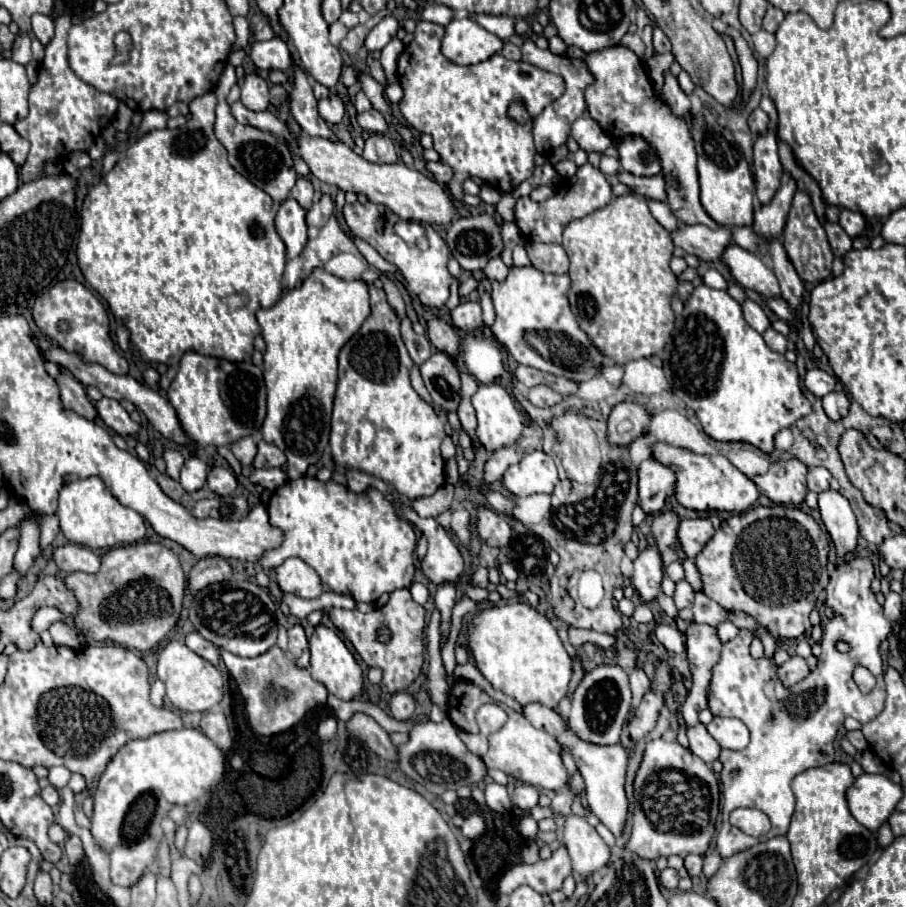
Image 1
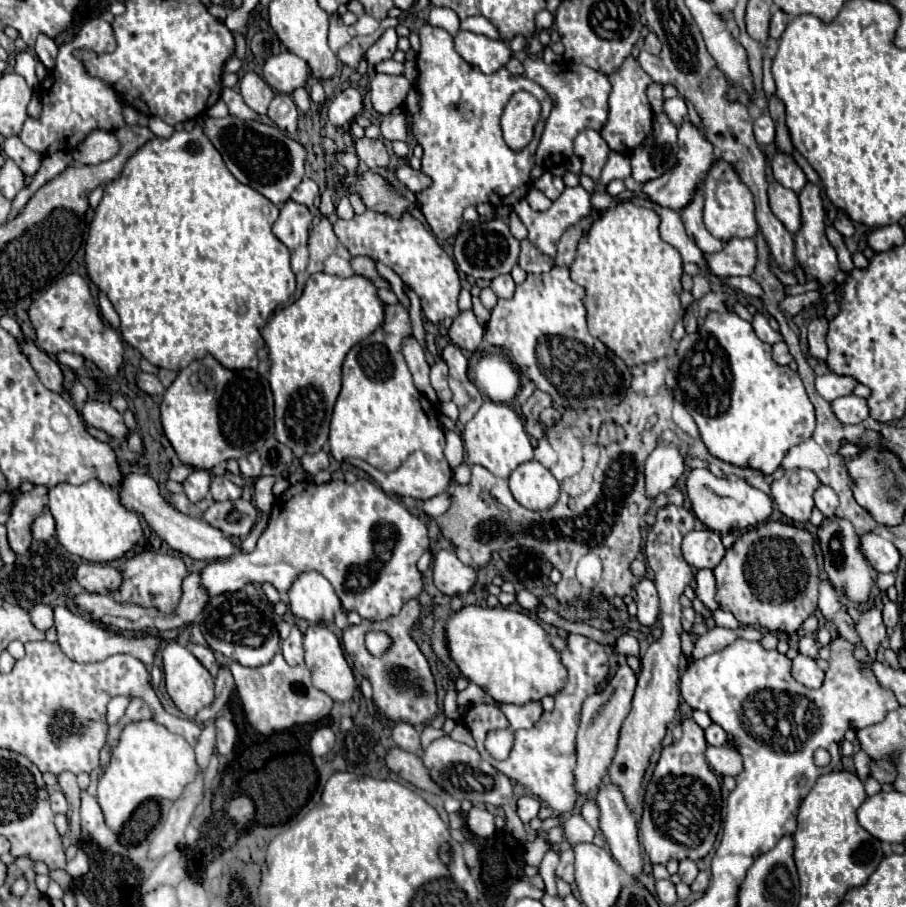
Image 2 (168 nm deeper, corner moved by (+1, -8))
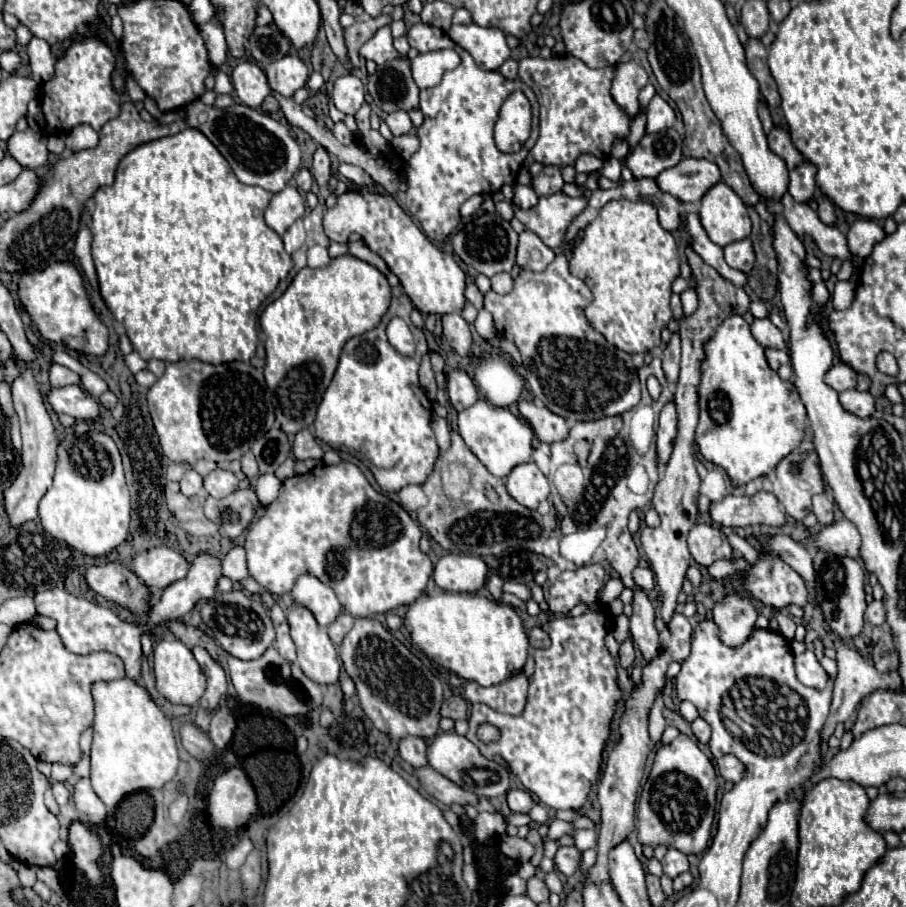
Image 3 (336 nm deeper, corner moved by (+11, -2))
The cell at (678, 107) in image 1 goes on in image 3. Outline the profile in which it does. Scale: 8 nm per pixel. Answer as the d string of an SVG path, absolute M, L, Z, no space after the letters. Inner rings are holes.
M684 154L682 160L674 168L668 168L666 172L658 174L656 184L658 184L658 188L662 188L662 192L672 194L676 200L686 204L686 202L698 202L704 196L704 192L710 186L714 186L718 180L720 180L720 170L718 170L718 166L714 162L698 160L698 158L690 156L690 154Z

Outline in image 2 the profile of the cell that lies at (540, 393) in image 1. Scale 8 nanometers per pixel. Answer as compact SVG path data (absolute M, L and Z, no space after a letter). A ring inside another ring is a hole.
M552 406L550 408L546 408L546 410L542 410L542 414L540 414L540 420L542 420L542 424L546 426L546 428L552 428L556 422L560 422L560 412L558 410L554 410Z

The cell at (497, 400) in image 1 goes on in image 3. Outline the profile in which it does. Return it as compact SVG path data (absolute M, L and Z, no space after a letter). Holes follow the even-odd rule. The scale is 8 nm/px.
M480 398L470 408L462 410L458 414L458 432L464 440L464 444L474 452L474 456L488 468L494 476L508 476L510 470L516 464L530 462L532 454L532 428L524 424L520 418L516 418L508 408L492 406L488 400Z

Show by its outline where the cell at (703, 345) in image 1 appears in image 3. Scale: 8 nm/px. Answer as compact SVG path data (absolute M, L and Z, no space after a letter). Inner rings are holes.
M728 316L704 344L698 408L698 450L708 462L724 468L734 486L770 474L804 438L806 408L802 408L794 384L782 380L766 364L764 348L754 340L742 316Z

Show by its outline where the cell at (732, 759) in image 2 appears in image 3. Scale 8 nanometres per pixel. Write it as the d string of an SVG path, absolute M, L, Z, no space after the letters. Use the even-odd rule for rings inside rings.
M726 754L726 756L722 756L722 758L716 758L716 764L718 764L718 772L720 772L720 776L722 776L724 780L738 782L738 780L742 778L744 766L742 766L742 762L740 762L736 756Z

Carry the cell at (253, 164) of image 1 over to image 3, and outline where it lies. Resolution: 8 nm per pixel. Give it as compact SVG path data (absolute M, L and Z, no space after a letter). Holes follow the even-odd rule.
M196 100L186 106L188 126L200 130L228 160L236 178L248 186L260 186L272 194L280 192L300 168L300 148L290 136L288 128L282 126L272 116L254 110L246 104L234 102L232 106L220 110L206 106L202 100Z

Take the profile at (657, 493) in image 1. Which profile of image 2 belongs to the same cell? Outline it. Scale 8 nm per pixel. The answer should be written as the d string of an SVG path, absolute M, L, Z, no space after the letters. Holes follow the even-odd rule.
M664 442L656 446L646 460L646 494L656 498L660 492L676 486L678 478L684 472L684 458L678 446Z

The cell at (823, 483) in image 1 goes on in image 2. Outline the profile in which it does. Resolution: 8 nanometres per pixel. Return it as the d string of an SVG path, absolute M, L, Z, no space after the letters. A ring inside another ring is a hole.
M820 486L814 494L814 502L816 502L816 508L826 516L826 518L832 518L836 516L836 508L838 508L838 496L836 492L830 488L830 486Z

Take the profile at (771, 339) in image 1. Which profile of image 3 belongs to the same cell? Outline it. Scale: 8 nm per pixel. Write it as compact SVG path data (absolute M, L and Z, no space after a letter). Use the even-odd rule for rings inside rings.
M766 348L766 360L770 364L772 370L778 370L782 364L790 362L790 356L786 350L778 350L778 348Z

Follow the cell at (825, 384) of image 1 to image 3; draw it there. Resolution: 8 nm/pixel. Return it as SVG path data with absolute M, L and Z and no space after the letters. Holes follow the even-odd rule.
M834 364L824 380L830 388L834 388L836 392L842 392L842 390L850 390L850 388L856 388L856 372L854 372L854 380L852 380L852 368L846 366L846 364Z

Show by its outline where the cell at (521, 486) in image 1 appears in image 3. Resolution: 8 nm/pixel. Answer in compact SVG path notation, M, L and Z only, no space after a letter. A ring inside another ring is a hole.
M526 462L518 464L518 468L512 468L506 478L506 490L518 504L536 510L538 502L548 498L550 482L534 462Z

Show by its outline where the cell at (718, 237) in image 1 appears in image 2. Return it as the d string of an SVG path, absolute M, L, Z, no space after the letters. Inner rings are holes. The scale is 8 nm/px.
M732 238L716 254L706 254L710 272L716 276L750 276L756 266L754 240Z

